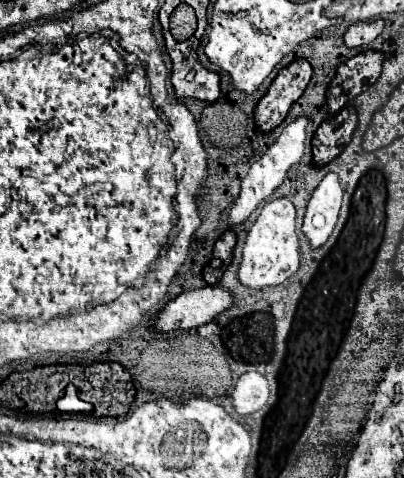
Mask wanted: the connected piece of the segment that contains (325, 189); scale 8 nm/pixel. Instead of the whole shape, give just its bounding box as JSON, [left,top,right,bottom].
[303,172,343,248]

